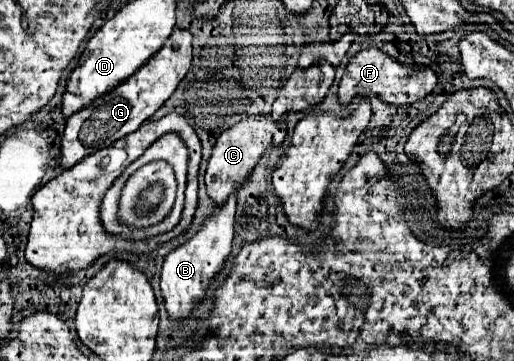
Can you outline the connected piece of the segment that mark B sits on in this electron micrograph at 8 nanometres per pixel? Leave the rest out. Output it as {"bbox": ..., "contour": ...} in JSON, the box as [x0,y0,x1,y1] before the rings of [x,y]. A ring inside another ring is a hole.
{"bbox":[161,194,235,318],"contour":[[[231,194],[225,204],[215,206],[213,214],[205,218],[205,222],[191,240],[177,246],[165,256],[161,270],[161,292],[165,298],[165,308],[171,318],[187,318],[189,312],[205,296],[211,278],[223,268],[223,262],[231,252],[233,222],[235,222],[235,196]]]}

